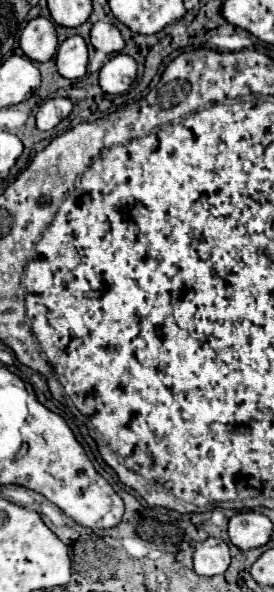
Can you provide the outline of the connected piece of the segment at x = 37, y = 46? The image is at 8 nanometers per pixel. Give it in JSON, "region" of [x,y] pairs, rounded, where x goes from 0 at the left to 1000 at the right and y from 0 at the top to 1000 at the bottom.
{"region":[[[172,30],[113,34],[69,64],[69,78],[99,98],[128,105],[172,105],[208,84],[208,51]]]}

